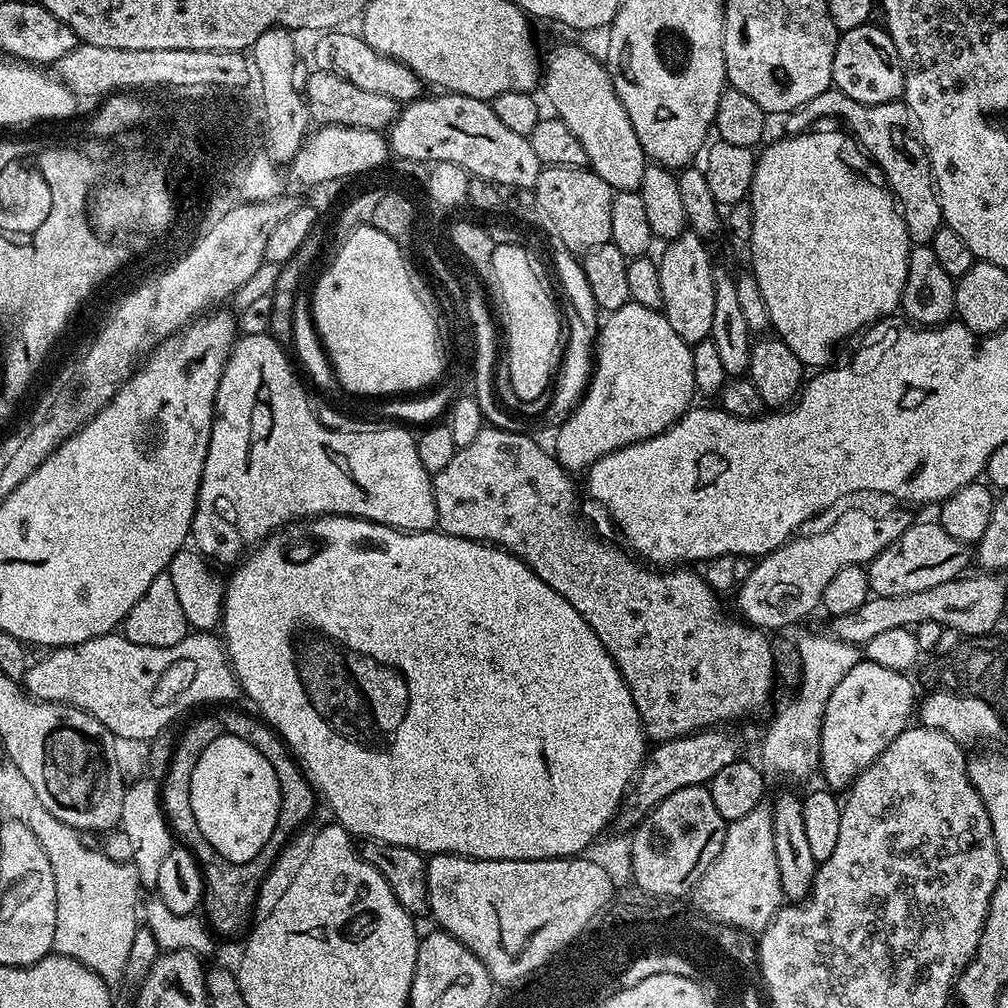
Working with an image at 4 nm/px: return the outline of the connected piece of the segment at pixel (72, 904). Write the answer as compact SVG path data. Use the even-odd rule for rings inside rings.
M44 808L31 810L26 822L30 830L34 830L34 838L42 842L42 850L46 850L46 858L50 858L50 870L54 870L56 925L53 949L61 956L73 956L78 962L97 972L105 982L119 981L124 974L126 958L130 958L130 945L134 943L138 927L136 907L140 904L142 885L135 867L128 862L119 864L118 861L87 848L79 831L66 826L66 822L54 818L54 814Z

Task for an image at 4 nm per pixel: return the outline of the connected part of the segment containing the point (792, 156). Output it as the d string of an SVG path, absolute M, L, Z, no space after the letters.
M816 131L784 134L781 140L774 141L764 153L762 151L759 153L750 193L754 210L754 230L750 241L750 247L752 247L750 272L756 277L758 287L762 290L766 310L769 312L769 322L775 335L784 340L786 346L790 346L790 350L794 350L794 354L798 354L800 361L809 369L823 370L833 363L832 351L835 350L839 340L844 340L847 336L852 335L855 337L869 324L875 324L876 321L893 315L900 308L902 290L906 286L906 274L908 273L910 241L904 219L900 217L900 209L891 191L883 183L880 185L875 184L872 180L863 180L862 177L855 176L848 169L848 164L844 161L843 154L840 153L844 148L845 133L843 131L840 131L841 133Z

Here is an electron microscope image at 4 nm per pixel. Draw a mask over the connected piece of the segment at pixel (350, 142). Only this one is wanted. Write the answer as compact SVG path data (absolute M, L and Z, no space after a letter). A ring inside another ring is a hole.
M329 124L317 127L315 131L305 139L290 163L292 176L300 184L324 184L327 180L340 182L353 170L354 165L366 165L374 162L376 158L385 161L389 159L390 149L387 139L374 130Z

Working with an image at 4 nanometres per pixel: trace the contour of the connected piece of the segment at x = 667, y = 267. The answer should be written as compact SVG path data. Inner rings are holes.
M691 230L685 232L677 240L667 241L665 250L658 256L660 277L662 278L663 314L676 331L678 338L689 344L697 344L711 337L714 315L714 279L711 268L714 256L708 253L703 239Z

